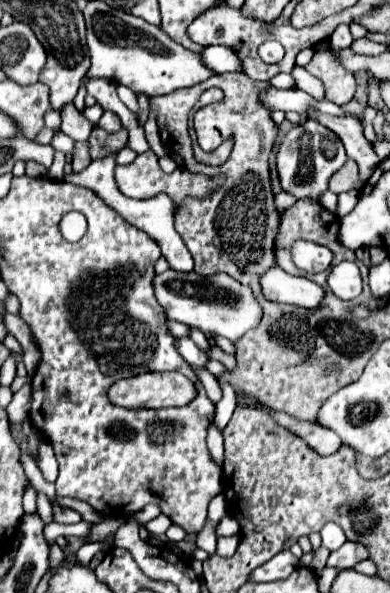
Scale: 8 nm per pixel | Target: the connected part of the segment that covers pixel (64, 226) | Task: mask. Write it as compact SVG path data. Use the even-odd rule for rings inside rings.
M80 212L67 213L59 224L61 236L65 236L65 240L69 240L69 242L79 240L85 234L85 228L87 228L87 220Z

